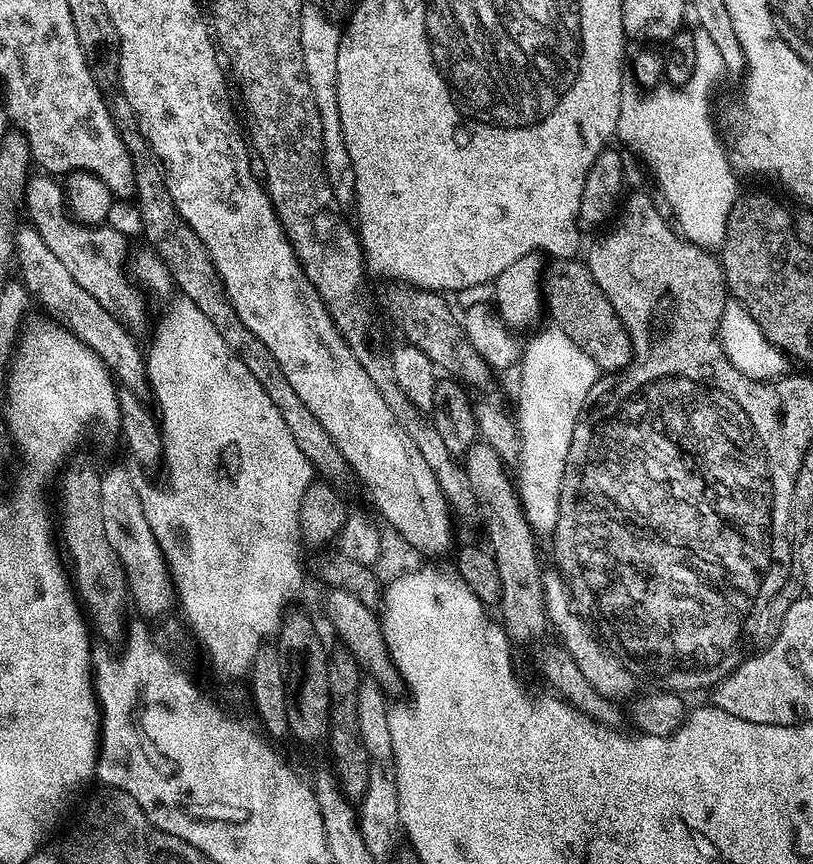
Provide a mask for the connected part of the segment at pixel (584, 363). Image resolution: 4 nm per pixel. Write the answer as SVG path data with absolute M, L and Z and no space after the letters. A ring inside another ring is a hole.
M554 323L541 330L537 336L526 340L526 350L520 353L520 416L518 412L518 427L520 430L520 480L518 476L518 495L524 506L524 514L528 524L538 534L553 533L560 517L560 491L562 490L562 474L564 463L570 450L570 442L574 434L574 426L579 422L588 403L590 390L596 381L601 379L600 367L575 344L574 338L567 336Z

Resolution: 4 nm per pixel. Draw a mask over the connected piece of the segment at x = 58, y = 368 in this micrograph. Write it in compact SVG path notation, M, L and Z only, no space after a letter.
M48 324L44 328L42 335L36 337L24 350L13 359L8 373L8 383L6 385L6 391L8 391L8 397L4 400L4 410L8 416L8 422L10 424L9 429L15 434L20 436L20 444L18 440L18 452L24 455L24 460L32 468L53 468L53 470L59 469L61 465L65 463L73 455L72 452L79 444L104 444L107 440L116 440L120 431L120 411L118 410L118 398L116 393L118 391L117 381L114 379L111 372L109 372L107 366L101 362L98 358L98 354L94 354L92 348L86 347L85 344L78 339L78 337L69 330L67 327L59 326L55 328L54 325Z

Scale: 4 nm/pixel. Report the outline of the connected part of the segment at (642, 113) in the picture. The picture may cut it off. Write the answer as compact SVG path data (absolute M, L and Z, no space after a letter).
M702 27L695 29L696 33L696 53L694 54L694 74L690 78L690 82L683 86L657 86L647 93L647 95L641 94L639 91L632 92L632 90L625 91L624 95L620 98L620 113L618 114L618 126L616 127L616 136L618 140L621 140L626 147L629 148L633 157L639 158L642 161L643 167L652 171L654 179L660 183L660 192L664 195L664 200L668 203L667 211L672 211L671 219L674 221L675 227L679 229L685 240L689 240L691 244L697 244L699 248L706 248L709 250L719 250L724 247L724 239L726 238L726 222L730 218L730 210L734 206L736 197L738 195L738 189L736 189L736 179L738 179L738 173L735 168L732 167L732 161L729 153L726 151L726 144L716 137L716 124L712 121L712 100L711 96L716 92L716 83L720 79L725 79L726 73L724 71L724 59L722 58L722 50L718 50L718 46L710 39L710 34L706 34L706 30Z

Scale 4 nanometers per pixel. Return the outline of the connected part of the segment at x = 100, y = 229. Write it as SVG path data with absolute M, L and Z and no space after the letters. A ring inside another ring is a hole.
M29 175L28 184L25 186L22 208L24 212L28 211L27 223L38 230L42 242L46 242L46 246L50 246L54 258L58 258L58 262L62 262L62 266L66 266L70 278L74 278L74 282L78 282L78 286L82 286L82 290L86 290L93 296L111 316L123 322L129 329L136 330L136 327L144 320L144 300L140 297L142 295L141 289L133 283L126 271L126 257L130 252L127 238L116 228L81 224L68 210L66 192L61 181L59 184L56 181L59 179L53 178L51 175L39 175Z

